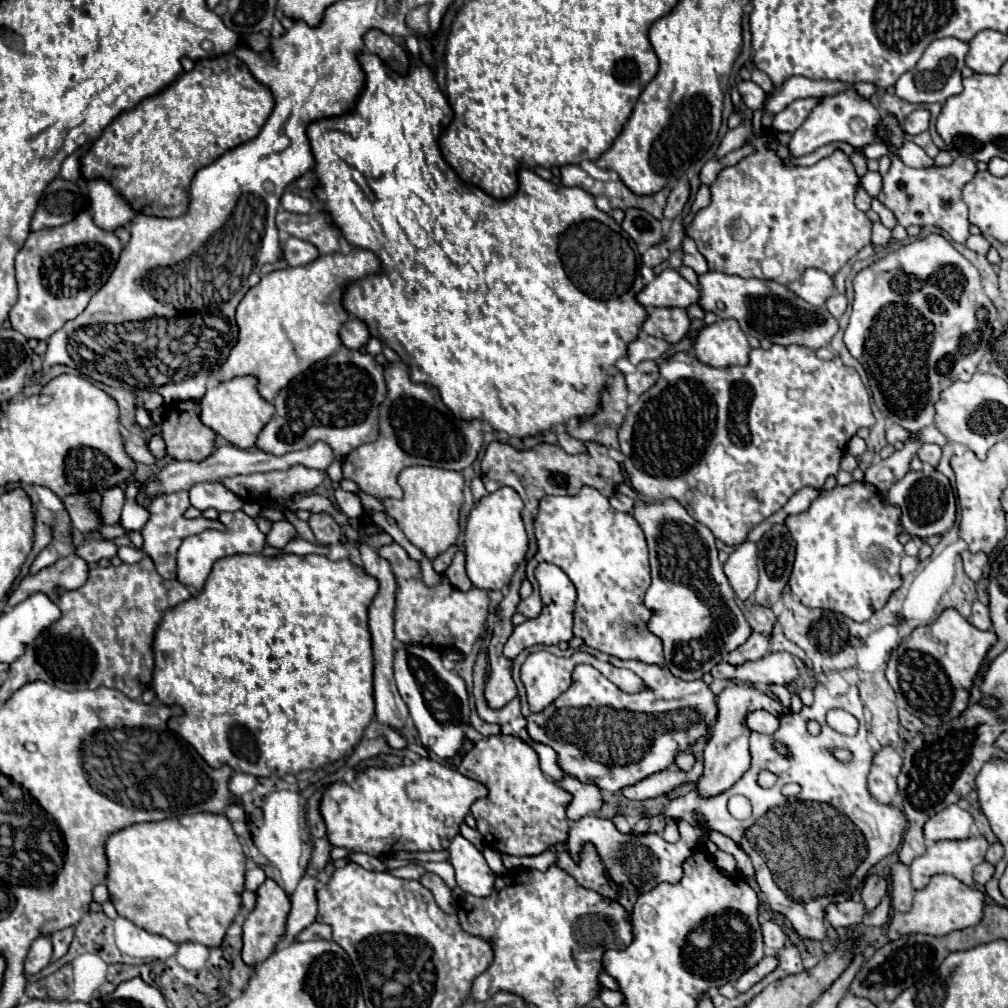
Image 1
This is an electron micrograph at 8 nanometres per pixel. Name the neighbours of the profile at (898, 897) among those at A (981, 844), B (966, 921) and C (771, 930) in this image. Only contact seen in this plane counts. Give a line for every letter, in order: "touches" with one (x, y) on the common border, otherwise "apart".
A: touches (910, 878)
B: touches (911, 905)
C: apart

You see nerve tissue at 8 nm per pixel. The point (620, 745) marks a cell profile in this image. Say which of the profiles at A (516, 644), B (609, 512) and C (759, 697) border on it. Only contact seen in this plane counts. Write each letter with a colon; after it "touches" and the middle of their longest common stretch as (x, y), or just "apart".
A: touches (533, 645)
B: touches (649, 663)
C: touches (716, 715)

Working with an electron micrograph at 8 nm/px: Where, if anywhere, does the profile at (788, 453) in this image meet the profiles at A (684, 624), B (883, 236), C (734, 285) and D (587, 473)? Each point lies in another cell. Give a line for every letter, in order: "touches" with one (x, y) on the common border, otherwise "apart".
A: touches (686, 511)
B: apart
C: touches (794, 345)
D: touches (622, 470)

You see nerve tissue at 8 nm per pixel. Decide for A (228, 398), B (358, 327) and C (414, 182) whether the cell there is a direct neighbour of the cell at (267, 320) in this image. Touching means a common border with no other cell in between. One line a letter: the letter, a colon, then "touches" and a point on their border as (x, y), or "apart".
A: touches (256, 386)
B: touches (340, 330)
C: touches (363, 277)

